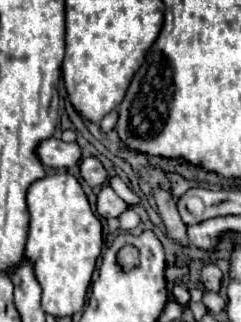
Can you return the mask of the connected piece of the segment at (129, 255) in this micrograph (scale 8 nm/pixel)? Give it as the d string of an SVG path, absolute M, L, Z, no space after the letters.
M123 246L117 254L117 264L121 266L121 270L131 270L139 264L139 250L135 246Z

